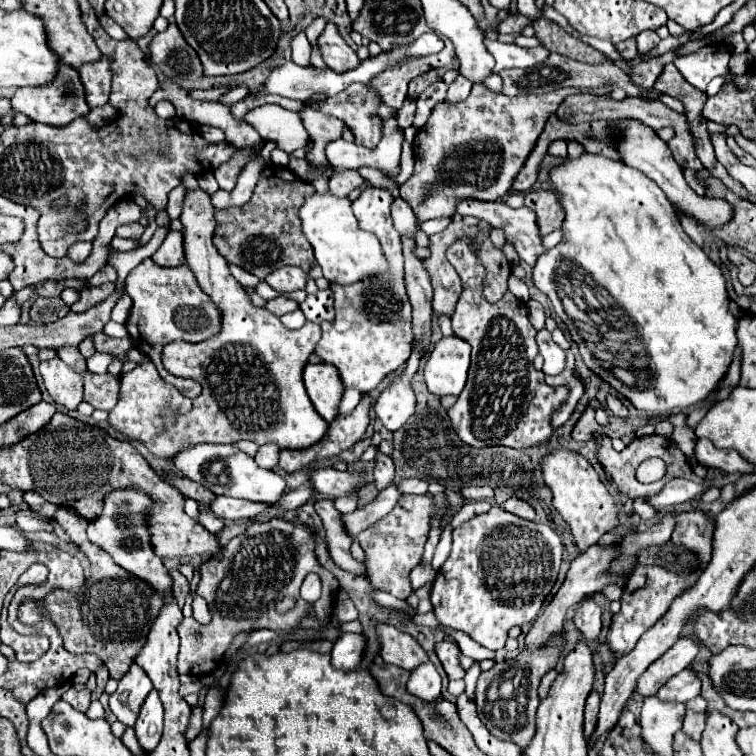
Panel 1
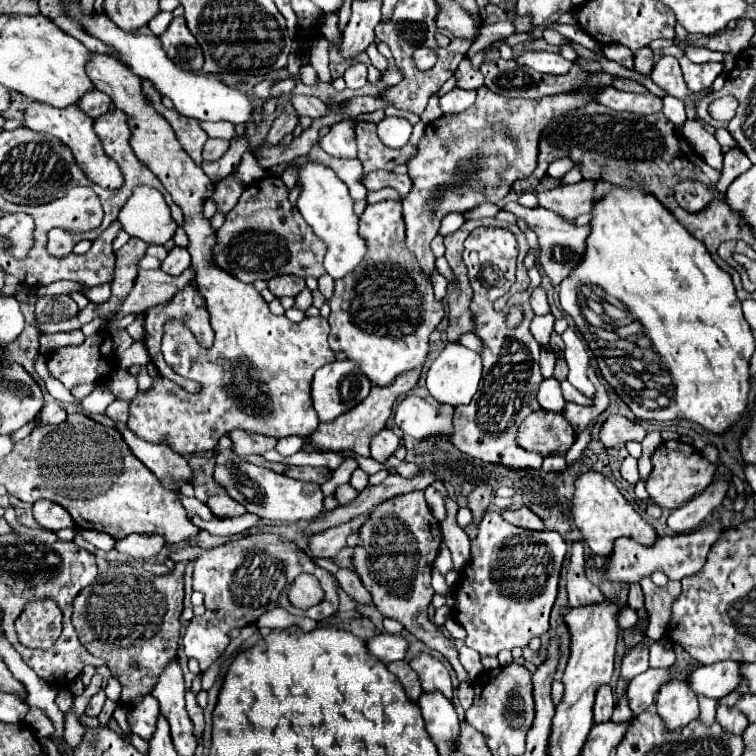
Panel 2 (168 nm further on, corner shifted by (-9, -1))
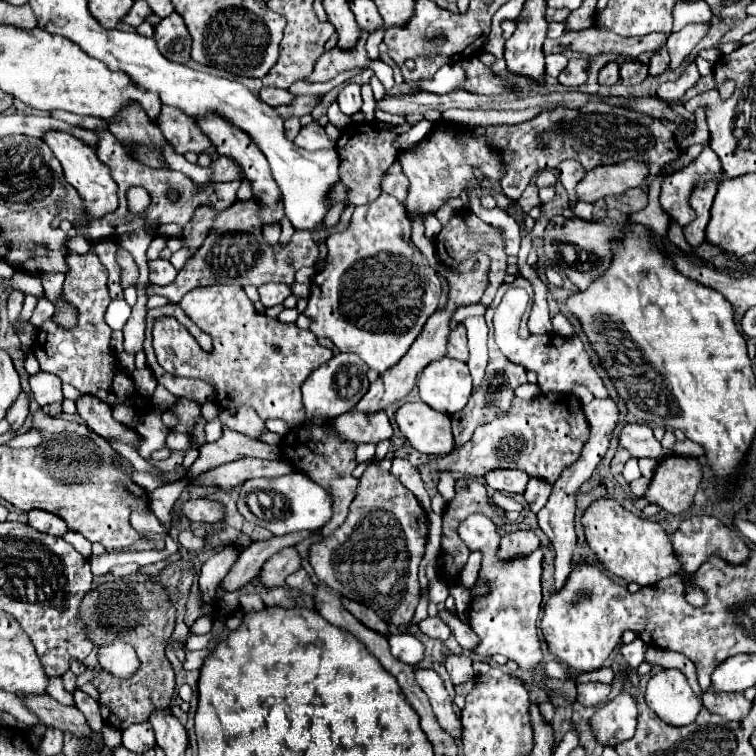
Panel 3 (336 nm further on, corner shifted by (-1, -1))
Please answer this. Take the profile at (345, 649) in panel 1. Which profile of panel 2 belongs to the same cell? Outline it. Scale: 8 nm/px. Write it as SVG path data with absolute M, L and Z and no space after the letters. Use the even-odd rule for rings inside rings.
M374 634L372 638L366 640L366 650L370 652L370 656L378 658L380 662L390 664L404 658L406 640L394 634Z

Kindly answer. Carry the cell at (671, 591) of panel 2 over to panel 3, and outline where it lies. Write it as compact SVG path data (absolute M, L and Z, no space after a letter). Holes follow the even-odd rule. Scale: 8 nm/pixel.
M612 498L596 500L584 514L582 524L586 528L586 542L588 546L598 554L600 562L616 576L624 578L626 582L638 582L640 586L650 586L660 582L662 578L680 576L686 588L686 600L688 604L700 608L706 604L706 594L700 586L692 582L692 574L684 572L680 560L674 554L672 542L664 528L658 522L642 520L636 514L624 510L618 502Z

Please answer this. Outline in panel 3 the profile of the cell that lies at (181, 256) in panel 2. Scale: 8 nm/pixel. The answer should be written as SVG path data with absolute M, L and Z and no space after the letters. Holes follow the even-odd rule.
M158 258L158 260L150 260L148 266L150 266L150 276L148 276L148 280L150 280L150 284L154 284L154 286L166 286L166 284L174 282L174 278L176 278L176 274L178 274L168 260L160 260L160 258Z

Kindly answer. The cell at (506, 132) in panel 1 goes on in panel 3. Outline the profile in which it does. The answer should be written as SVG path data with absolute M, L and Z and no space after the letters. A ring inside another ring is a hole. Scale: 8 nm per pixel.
M438 124L430 136L426 136L418 146L412 150L406 150L398 156L404 174L410 180L410 190L406 198L406 208L410 212L410 218L416 218L416 210L420 210L420 216L424 218L428 212L436 212L448 198L460 196L462 190L466 190L468 180L474 178L472 168L478 166L486 178L490 178L494 184L502 178L502 160L496 156L494 148L486 144L482 138L474 138L472 130L466 134L466 144L460 144L460 136L464 136L460 126L452 124Z

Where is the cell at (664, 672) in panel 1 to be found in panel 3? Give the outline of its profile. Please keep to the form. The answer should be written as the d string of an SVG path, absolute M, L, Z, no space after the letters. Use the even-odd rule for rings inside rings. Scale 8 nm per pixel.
M620 692L614 700L602 704L594 716L588 720L594 738L602 746L616 748L618 744L630 740L636 732L636 704L632 696Z

